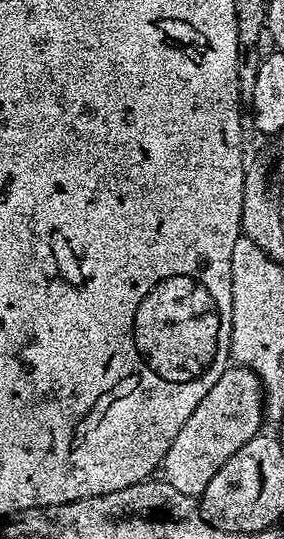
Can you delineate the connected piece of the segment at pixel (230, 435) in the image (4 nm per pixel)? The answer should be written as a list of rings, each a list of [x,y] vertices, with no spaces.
[[[244,365],[229,367],[213,383],[213,387],[205,394],[205,399],[197,403],[197,407],[191,409],[189,419],[177,431],[177,439],[169,447],[169,451],[163,456],[161,466],[162,476],[181,495],[189,495],[198,498],[209,487],[209,479],[229,463],[229,459],[249,439],[260,436],[259,429],[265,425],[265,394],[263,382],[251,369]]]

